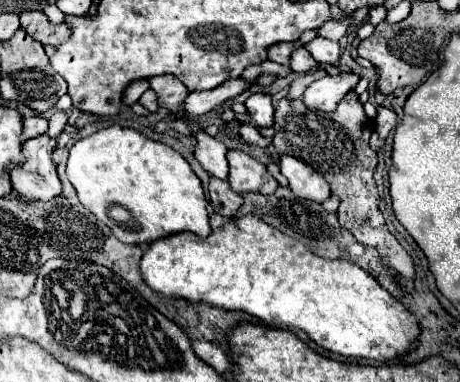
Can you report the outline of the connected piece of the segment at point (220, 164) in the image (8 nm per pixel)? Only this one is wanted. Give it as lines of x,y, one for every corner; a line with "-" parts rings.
200,131
196,135
198,143
194,147
194,157
196,161
204,167
204,171
212,177
218,177
218,179
226,179
228,177
228,161
226,161
226,153
228,153
228,147
208,135
206,131

